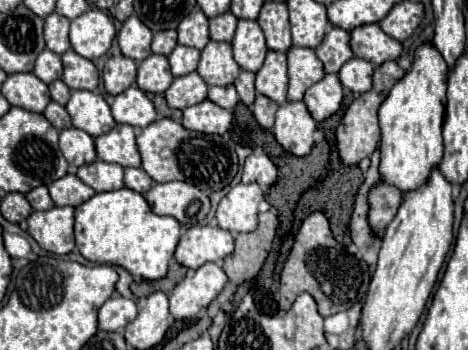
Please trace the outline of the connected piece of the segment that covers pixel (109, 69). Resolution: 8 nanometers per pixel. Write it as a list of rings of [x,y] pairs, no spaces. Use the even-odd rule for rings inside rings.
[[[110,57],[102,71],[104,87],[110,95],[126,91],[136,81],[136,61],[130,57]]]

